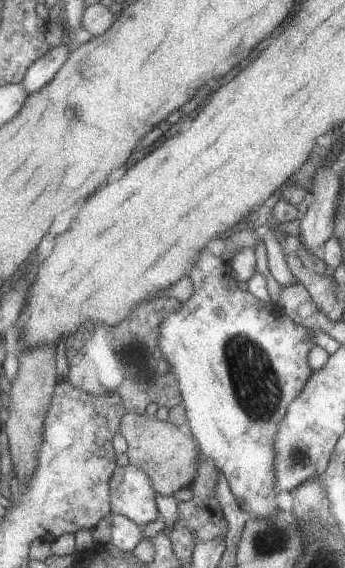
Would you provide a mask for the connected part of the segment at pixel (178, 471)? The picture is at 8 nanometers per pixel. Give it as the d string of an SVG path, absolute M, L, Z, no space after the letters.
M125 412L120 422L120 433L126 442L128 464L148 475L156 494L172 496L180 488L187 488L196 475L197 444L192 435L185 435L168 420Z

